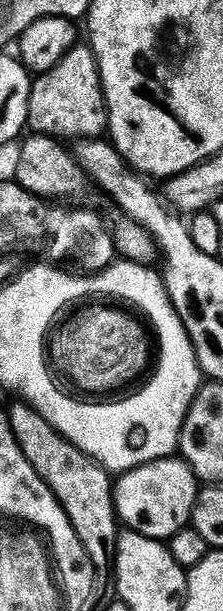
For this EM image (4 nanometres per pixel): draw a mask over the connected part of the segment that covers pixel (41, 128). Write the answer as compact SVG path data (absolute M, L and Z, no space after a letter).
M88 44L73 46L51 71L40 74L33 81L29 96L28 128L34 134L46 137L75 137L74 139L97 139L108 130L109 104L105 102L105 88L97 66L97 56Z

